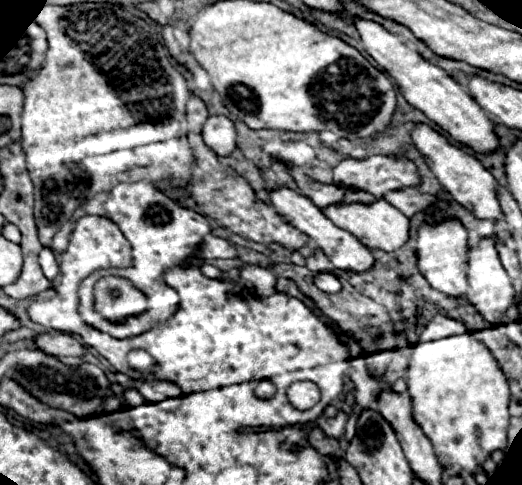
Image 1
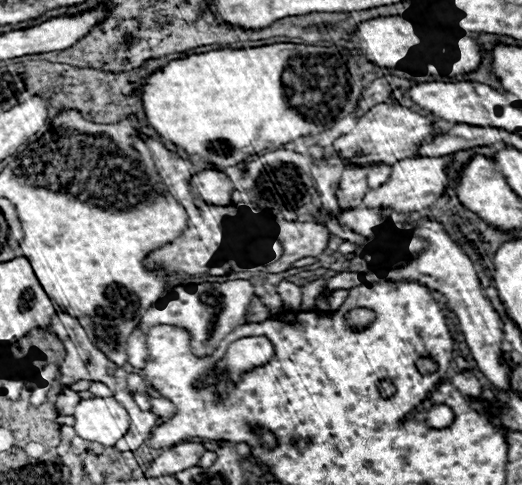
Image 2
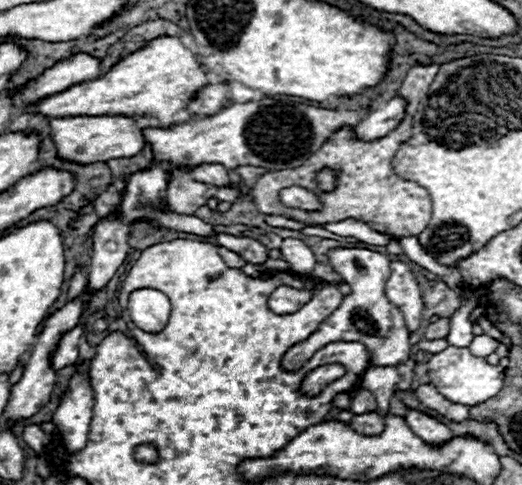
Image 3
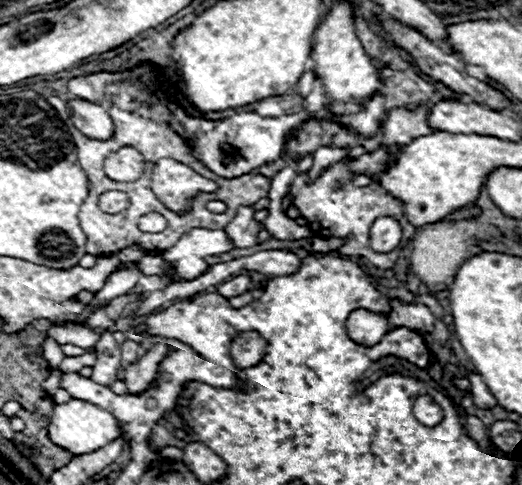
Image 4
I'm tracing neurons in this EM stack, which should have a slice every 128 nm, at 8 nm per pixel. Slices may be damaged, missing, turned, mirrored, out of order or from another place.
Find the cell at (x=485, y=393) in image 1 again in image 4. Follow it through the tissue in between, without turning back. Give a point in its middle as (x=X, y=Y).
(x=494, y=295)

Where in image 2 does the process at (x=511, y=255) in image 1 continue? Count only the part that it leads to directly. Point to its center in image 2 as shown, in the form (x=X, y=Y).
(x=462, y=137)

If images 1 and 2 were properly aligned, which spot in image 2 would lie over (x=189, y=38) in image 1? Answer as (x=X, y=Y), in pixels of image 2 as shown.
(x=136, y=127)

